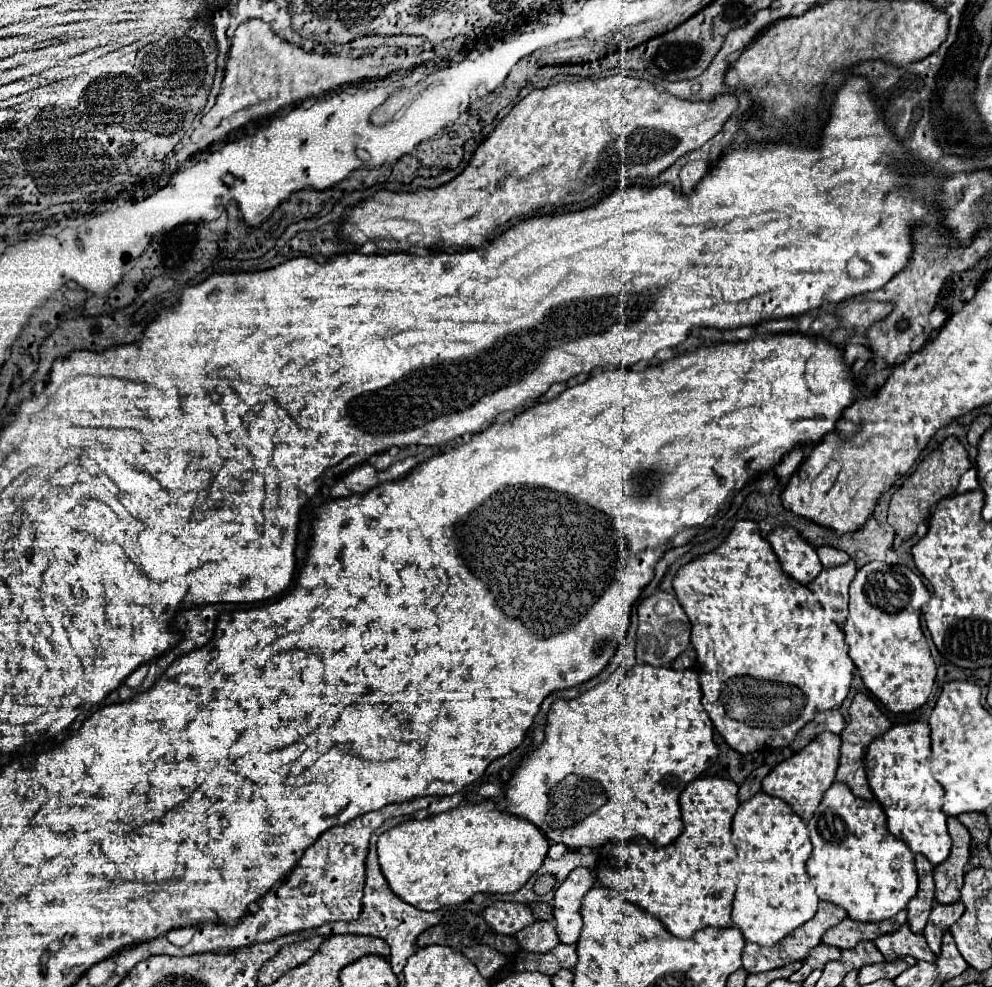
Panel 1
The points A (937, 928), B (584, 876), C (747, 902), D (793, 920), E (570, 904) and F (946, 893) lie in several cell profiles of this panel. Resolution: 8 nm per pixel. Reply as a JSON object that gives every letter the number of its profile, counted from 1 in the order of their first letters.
{"A":1,"B":2,"C":3,"D":3,"E":2,"F":4}

